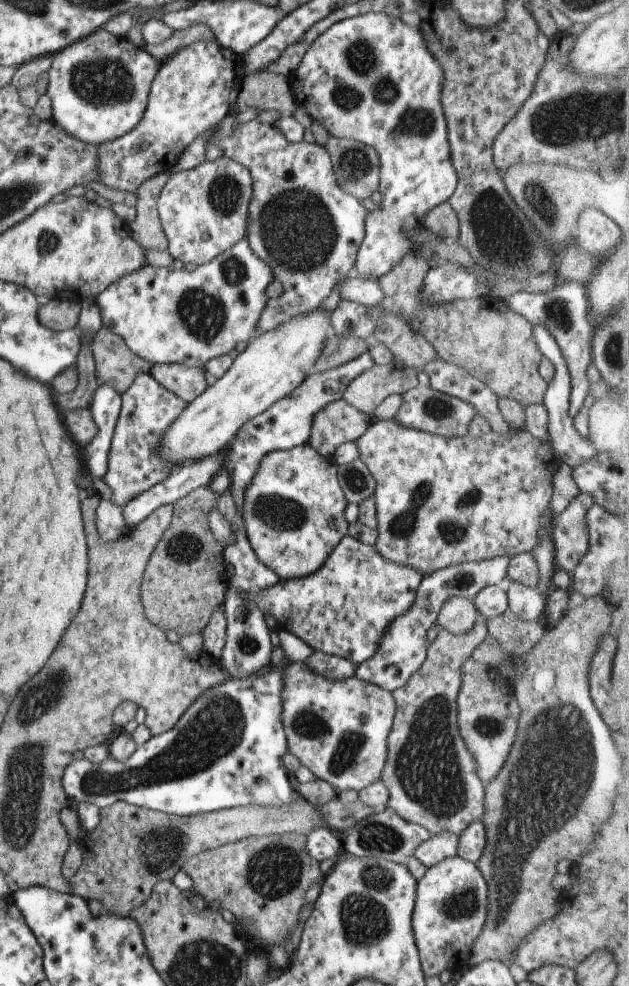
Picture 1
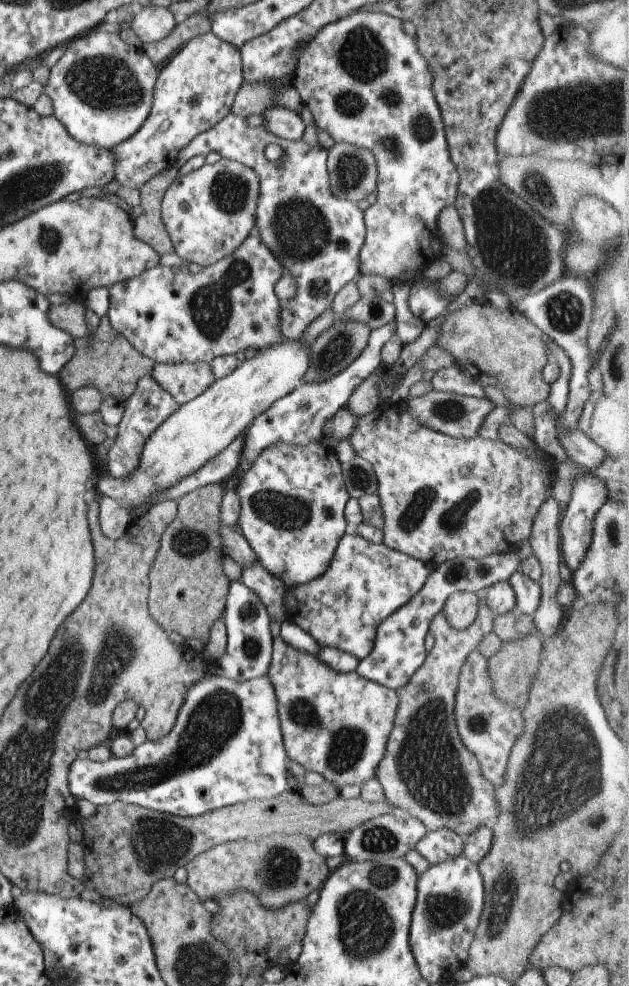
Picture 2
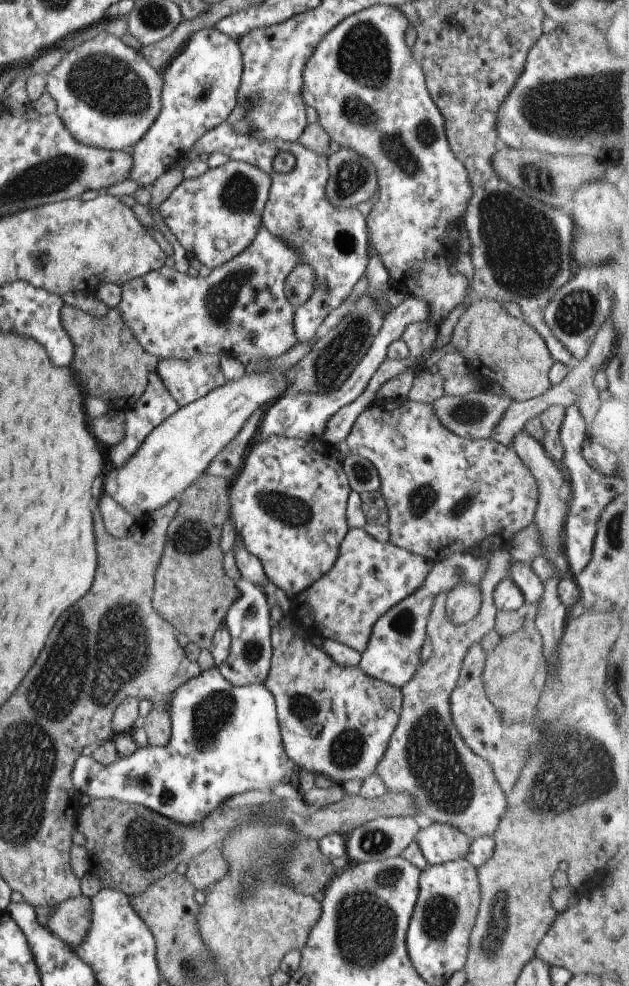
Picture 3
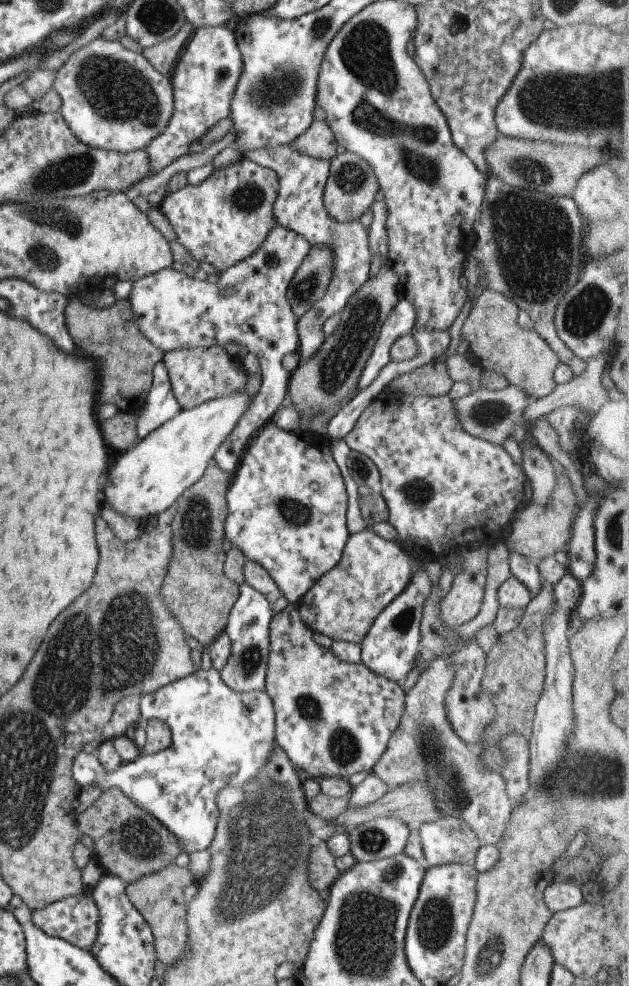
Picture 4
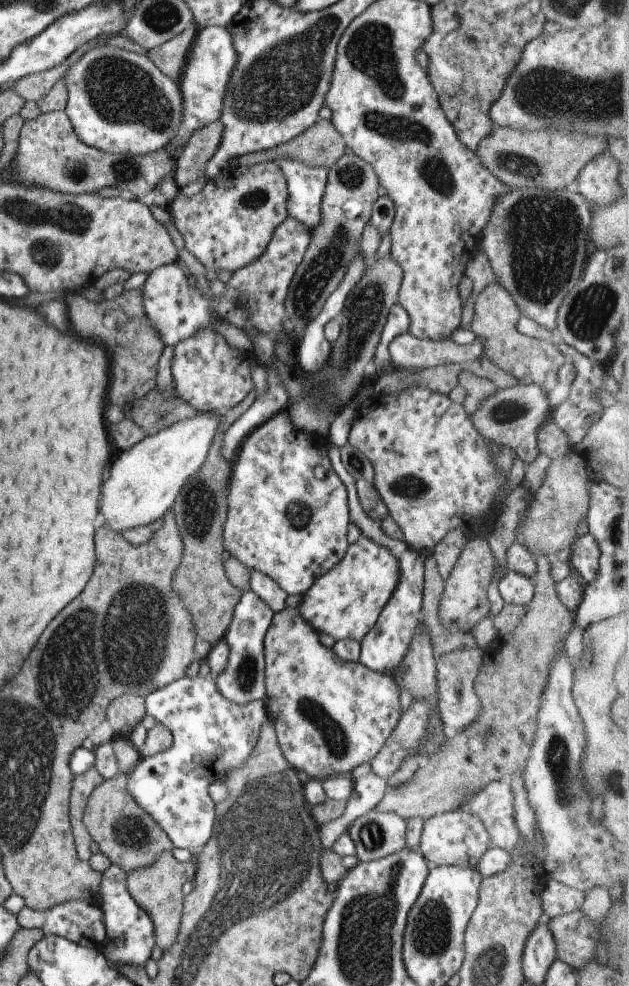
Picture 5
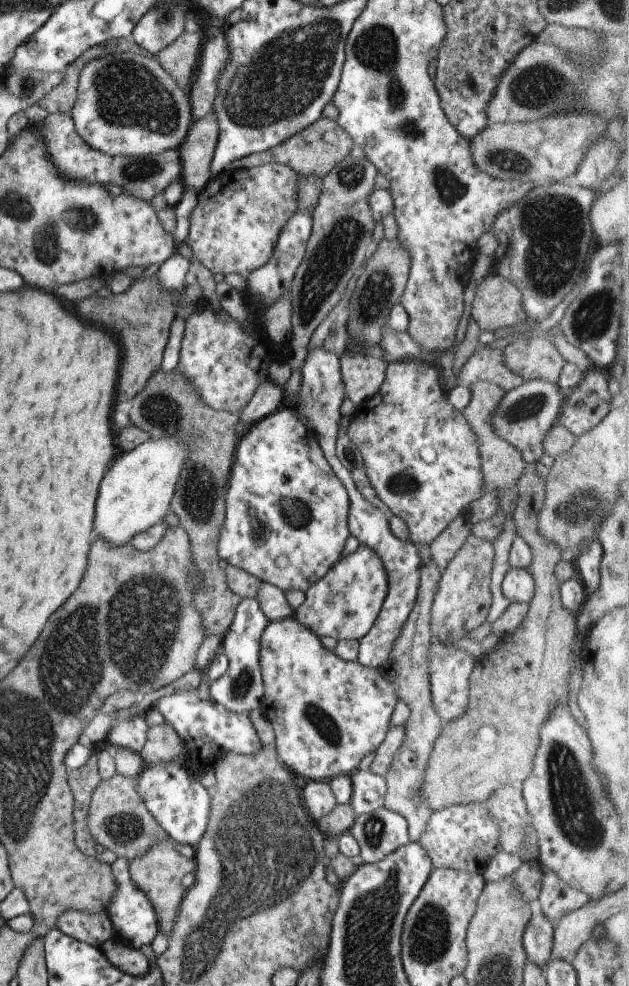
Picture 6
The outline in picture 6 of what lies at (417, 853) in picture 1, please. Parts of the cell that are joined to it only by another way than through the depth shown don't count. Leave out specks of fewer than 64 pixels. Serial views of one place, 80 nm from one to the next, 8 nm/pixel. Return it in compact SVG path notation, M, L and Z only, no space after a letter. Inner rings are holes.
M483 803L456 804L433 811L428 816L423 832L417 841L423 847L423 850L426 850L435 869L455 869L482 873L488 865L488 860L501 851L500 842L498 841L498 828L498 822Z

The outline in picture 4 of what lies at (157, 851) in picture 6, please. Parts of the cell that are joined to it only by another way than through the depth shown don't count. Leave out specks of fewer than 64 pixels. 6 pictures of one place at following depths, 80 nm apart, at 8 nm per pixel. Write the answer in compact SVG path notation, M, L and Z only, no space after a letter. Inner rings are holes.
M174 862L167 863L155 872L144 874L125 887L129 902L142 914L150 926L156 958L163 966L170 967L182 955L186 943L186 902L183 888L193 881L188 867L181 868Z

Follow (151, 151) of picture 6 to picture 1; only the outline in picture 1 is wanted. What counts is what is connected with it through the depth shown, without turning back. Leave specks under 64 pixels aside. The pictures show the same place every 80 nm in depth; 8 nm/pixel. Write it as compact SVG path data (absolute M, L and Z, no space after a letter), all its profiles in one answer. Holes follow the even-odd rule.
M103 28L95 30L59 53L53 55L47 70L46 96L50 101L52 121L66 134L91 145L110 142L127 134L145 111L149 88L159 64L142 47L127 42L123 37L113 36Z

